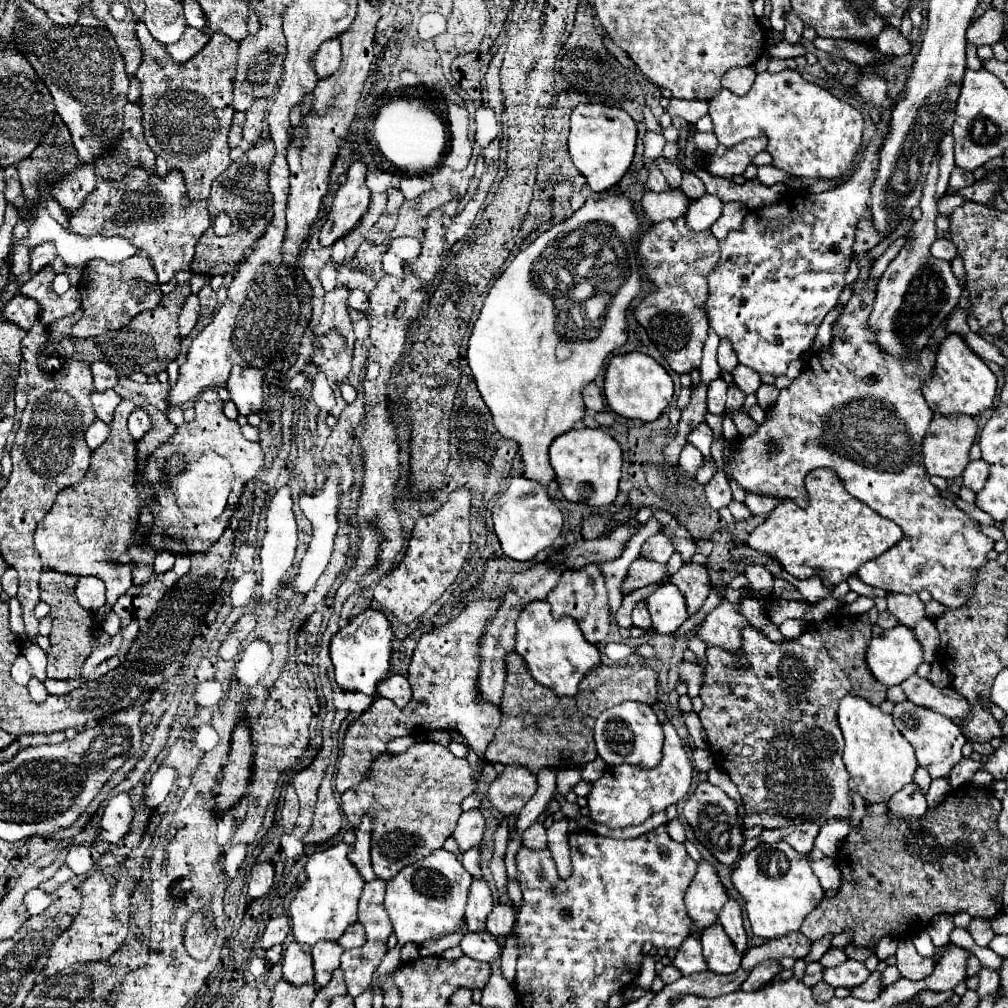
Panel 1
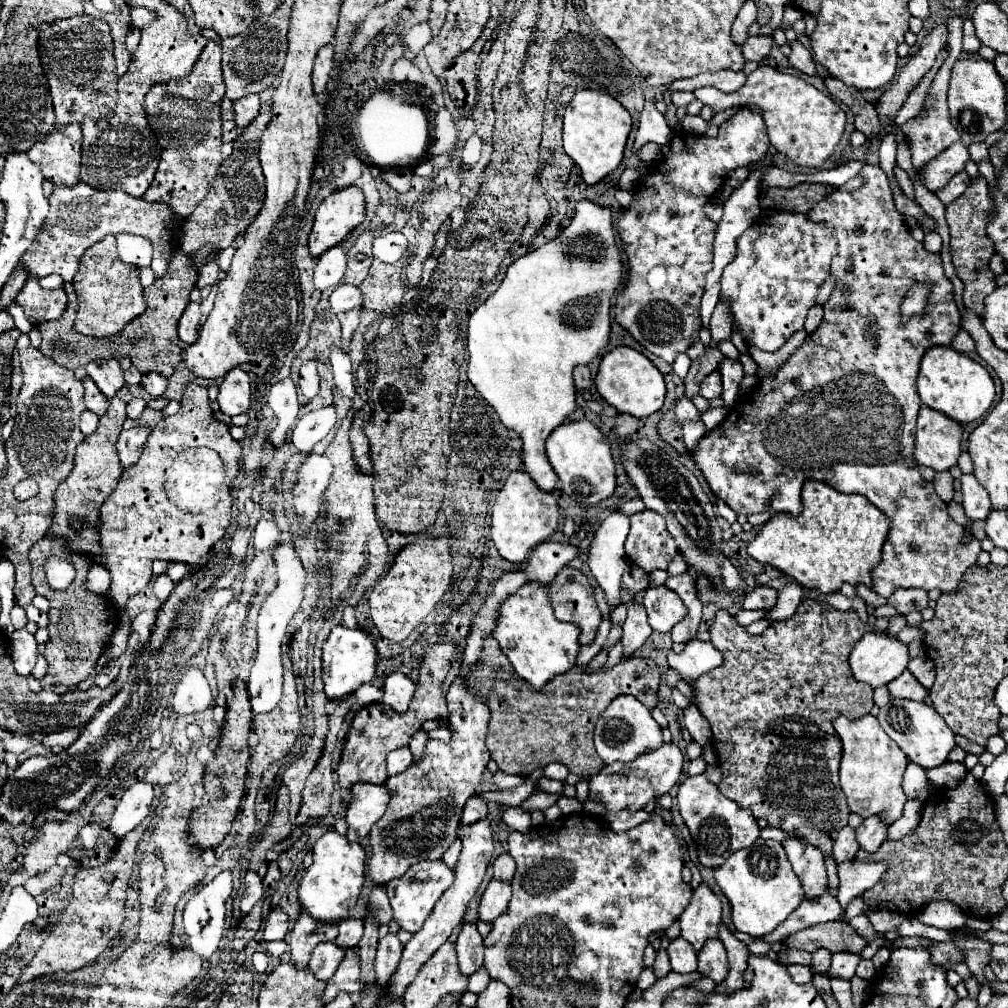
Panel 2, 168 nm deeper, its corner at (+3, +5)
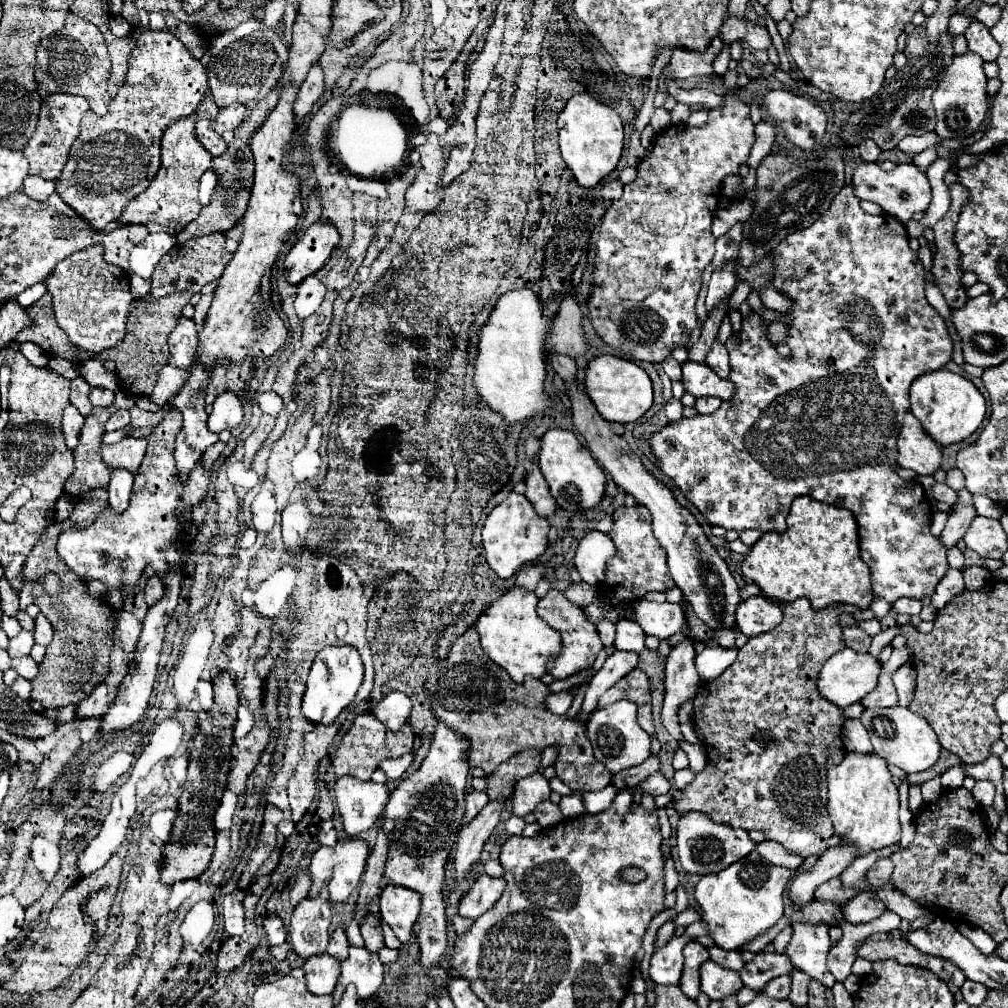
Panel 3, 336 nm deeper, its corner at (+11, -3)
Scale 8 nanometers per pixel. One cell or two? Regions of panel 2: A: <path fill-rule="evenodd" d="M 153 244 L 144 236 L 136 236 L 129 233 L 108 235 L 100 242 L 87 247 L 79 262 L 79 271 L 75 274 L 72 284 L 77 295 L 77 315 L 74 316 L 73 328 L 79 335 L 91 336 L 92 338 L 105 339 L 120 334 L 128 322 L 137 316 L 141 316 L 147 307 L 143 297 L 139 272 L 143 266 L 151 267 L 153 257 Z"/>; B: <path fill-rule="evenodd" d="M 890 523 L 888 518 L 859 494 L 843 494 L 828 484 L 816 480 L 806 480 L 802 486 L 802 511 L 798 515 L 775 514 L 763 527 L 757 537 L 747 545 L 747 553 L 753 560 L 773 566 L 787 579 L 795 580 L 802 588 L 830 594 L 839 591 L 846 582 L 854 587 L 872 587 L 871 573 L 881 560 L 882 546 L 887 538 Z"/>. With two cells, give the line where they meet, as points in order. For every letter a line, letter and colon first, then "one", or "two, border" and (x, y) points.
A: two, border (116, 235), (115, 244), (119, 258), (124, 263), (129, 263), (139, 268)
B: one

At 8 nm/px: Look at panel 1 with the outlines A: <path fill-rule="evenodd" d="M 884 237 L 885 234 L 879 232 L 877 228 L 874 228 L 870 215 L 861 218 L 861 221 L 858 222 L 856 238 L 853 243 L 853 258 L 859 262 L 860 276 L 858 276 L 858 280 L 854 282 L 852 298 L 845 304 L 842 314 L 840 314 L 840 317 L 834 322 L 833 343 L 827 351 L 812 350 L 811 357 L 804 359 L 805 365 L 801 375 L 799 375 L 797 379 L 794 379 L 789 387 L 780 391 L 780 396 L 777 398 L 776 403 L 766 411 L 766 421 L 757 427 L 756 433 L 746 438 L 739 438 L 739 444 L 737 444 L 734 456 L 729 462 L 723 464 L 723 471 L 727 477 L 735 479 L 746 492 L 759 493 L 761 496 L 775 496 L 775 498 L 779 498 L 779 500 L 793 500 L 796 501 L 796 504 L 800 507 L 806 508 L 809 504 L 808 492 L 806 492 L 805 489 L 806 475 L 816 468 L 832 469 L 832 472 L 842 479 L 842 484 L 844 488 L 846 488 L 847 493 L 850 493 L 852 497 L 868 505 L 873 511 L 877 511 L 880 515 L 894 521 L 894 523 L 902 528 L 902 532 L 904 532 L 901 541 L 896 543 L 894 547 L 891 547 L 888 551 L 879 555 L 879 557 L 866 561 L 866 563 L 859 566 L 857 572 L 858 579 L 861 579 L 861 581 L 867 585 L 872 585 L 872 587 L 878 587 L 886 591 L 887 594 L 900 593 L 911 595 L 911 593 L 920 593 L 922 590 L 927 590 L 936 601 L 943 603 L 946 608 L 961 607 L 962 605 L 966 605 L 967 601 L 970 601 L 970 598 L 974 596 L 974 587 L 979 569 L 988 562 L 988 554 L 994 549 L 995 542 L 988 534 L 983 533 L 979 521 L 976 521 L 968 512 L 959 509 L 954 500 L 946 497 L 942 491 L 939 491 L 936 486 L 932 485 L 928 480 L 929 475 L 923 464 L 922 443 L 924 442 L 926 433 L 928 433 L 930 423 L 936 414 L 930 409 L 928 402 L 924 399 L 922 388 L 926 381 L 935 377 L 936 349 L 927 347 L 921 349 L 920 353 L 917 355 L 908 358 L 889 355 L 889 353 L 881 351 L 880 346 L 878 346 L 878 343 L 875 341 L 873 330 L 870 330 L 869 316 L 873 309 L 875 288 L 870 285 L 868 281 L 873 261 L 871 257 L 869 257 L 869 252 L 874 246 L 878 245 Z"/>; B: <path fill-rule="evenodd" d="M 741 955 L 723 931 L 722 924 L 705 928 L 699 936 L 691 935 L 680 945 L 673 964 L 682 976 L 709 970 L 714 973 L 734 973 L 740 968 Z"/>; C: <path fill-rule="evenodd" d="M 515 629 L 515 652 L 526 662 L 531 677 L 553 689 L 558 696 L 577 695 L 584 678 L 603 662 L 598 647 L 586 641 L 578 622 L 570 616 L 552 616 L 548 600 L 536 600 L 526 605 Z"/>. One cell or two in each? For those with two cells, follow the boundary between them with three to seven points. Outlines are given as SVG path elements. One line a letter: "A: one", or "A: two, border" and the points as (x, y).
A: one
B: two, border (699, 936), (702, 956), (706, 961), (708, 969)
C: one

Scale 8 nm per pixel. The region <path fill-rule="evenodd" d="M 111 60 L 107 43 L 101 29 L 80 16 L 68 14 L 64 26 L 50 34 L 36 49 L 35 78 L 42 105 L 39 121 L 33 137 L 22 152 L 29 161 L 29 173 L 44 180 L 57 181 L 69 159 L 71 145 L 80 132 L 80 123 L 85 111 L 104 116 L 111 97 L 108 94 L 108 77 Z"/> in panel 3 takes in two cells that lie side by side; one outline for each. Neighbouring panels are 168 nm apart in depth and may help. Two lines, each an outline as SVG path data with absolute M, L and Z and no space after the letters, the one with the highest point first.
M70 13L63 28L47 36L37 46L35 78L39 95L45 102L57 93L83 96L89 104L91 114L104 116L112 97L108 94L107 85L111 66L107 43L101 29Z
M57 93L51 95L48 102L42 101L37 129L22 149L23 155L29 161L31 175L36 174L48 181L59 179L59 175L69 159L71 145L79 136L80 123L85 111L90 112L90 107L83 96Z

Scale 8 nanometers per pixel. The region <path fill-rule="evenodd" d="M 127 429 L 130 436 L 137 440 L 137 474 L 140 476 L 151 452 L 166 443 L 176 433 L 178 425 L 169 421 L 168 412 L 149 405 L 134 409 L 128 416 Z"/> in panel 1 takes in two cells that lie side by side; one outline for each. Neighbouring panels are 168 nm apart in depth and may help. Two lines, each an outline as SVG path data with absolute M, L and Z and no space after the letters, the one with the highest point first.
M152 405L145 406L146 412L149 413L151 427L149 432L142 436L141 440L137 440L138 470L137 474L143 474L146 462L151 452L158 449L162 443L166 443L170 437L176 433L178 425L169 421L168 412L159 411Z
M145 407L135 408L128 416L127 429L134 440L141 440L145 433L149 432L151 427L149 413Z

